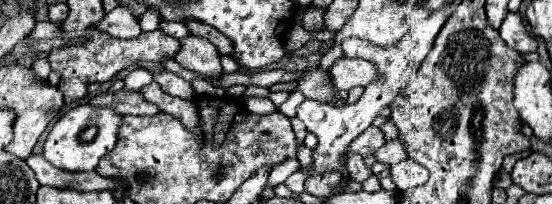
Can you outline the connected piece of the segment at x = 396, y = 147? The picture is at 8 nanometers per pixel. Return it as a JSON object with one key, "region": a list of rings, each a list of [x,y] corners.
{"region":[[[398,136],[398,138],[388,140],[374,156],[378,158],[378,162],[384,162],[384,164],[392,166],[392,164],[398,164],[400,160],[404,160],[408,156],[408,152],[406,152],[404,140]]]}

